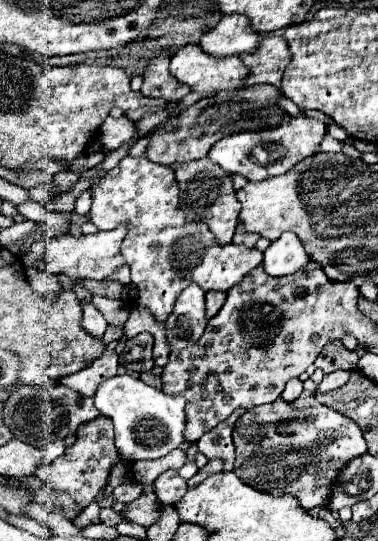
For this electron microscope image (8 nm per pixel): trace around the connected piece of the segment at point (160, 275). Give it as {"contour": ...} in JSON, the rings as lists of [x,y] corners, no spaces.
{"contour":[[[126,156],[92,186],[90,216],[100,230],[114,230],[122,222],[128,226],[122,256],[132,270],[136,302],[158,322],[164,322],[170,316],[178,294],[190,284],[190,280],[206,292],[226,292],[240,284],[250,270],[262,264],[260,250],[236,244],[220,246],[210,232],[204,246],[200,246],[200,226],[204,224],[186,220],[184,212],[178,208],[178,180],[174,170],[150,162],[146,156]]]}

